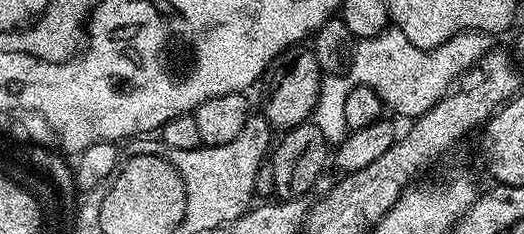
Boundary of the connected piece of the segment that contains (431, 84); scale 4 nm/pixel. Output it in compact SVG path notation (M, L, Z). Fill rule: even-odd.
M394 26L386 27L379 35L362 38L354 45L352 60L345 74L330 74L322 79L313 121L319 128L319 132L323 132L323 136L328 142L336 144L343 141L350 131L347 120L344 119L344 103L347 100L347 92L355 86L372 88L388 109L390 107L399 115L407 117L407 120L415 119L422 115L423 112L429 111L439 99L445 97L456 85L456 82L462 79L474 66L478 65L483 55L487 51L494 49L494 46L494 35L468 30L463 33L457 33L451 40L447 40L433 49L419 49L415 48L407 40L407 36L400 32L398 28Z

